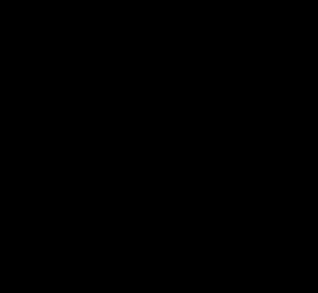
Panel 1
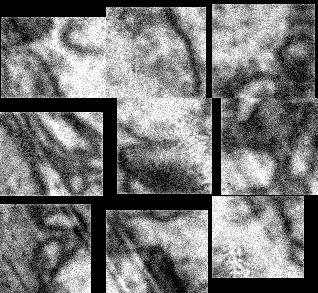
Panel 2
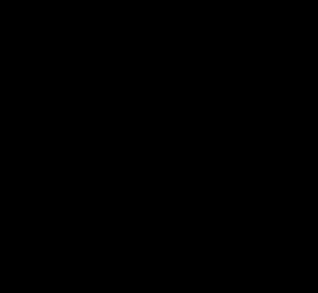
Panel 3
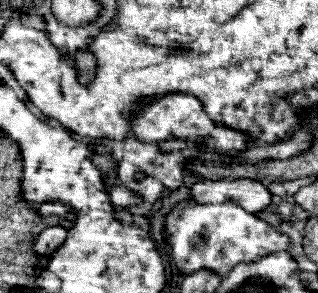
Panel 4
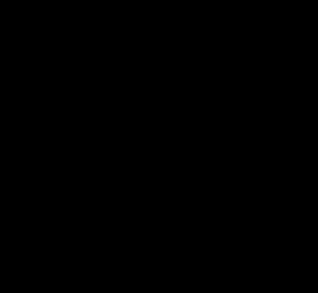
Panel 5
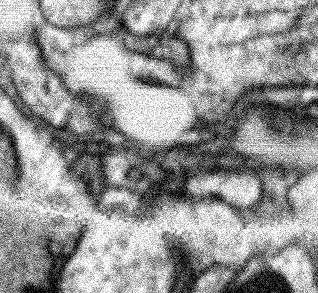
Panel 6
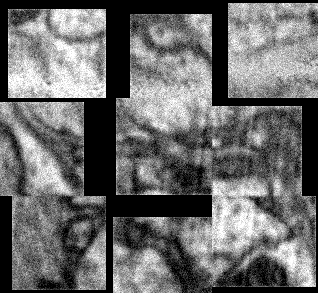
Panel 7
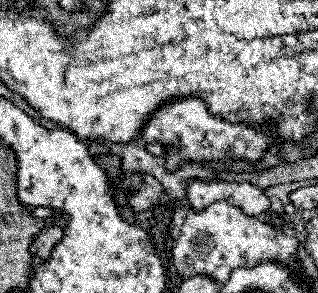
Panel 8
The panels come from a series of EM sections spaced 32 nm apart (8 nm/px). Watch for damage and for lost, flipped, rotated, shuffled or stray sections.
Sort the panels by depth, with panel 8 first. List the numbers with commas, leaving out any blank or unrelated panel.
8, 4, 6, 7, 2

